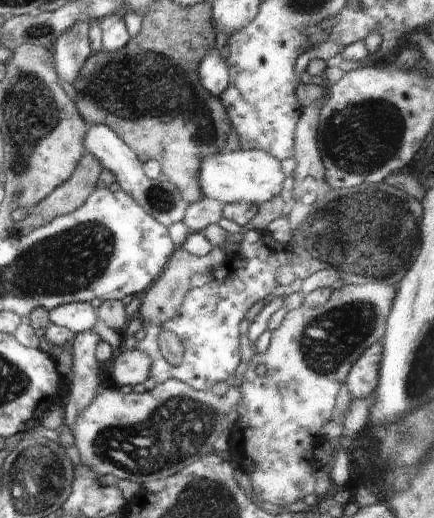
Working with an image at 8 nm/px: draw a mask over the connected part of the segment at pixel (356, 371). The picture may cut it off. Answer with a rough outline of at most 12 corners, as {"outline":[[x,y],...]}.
{"outline":[[372,344],[345,379],[352,399],[377,388],[381,349]]}

